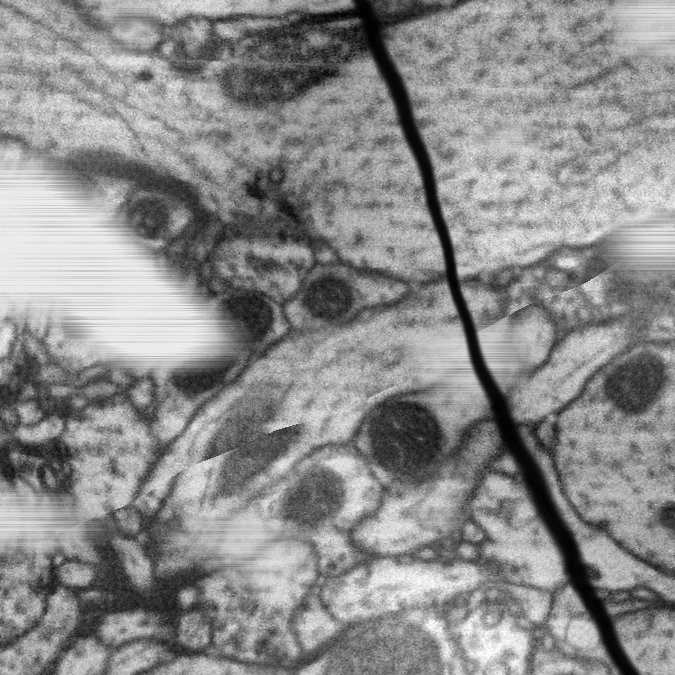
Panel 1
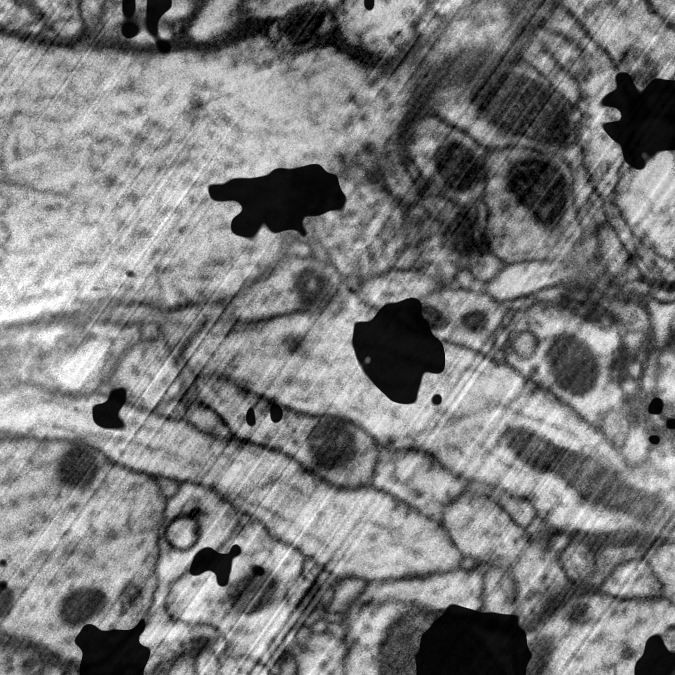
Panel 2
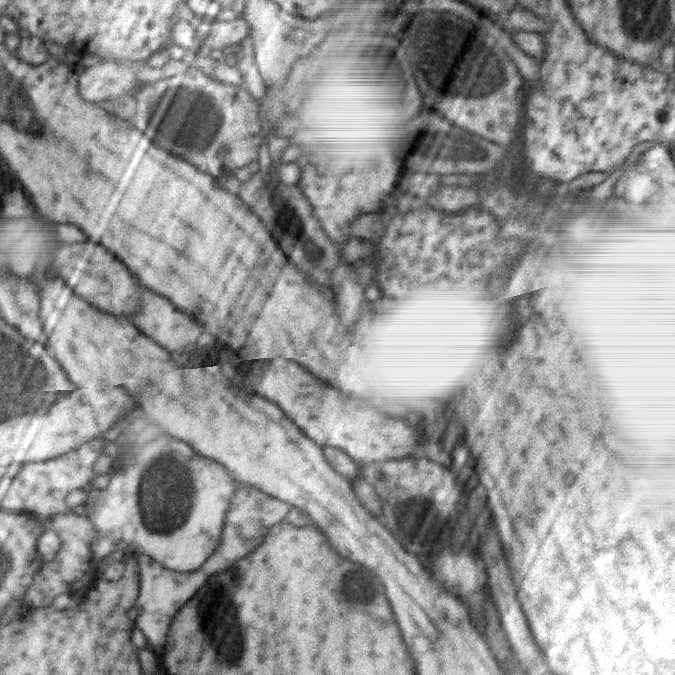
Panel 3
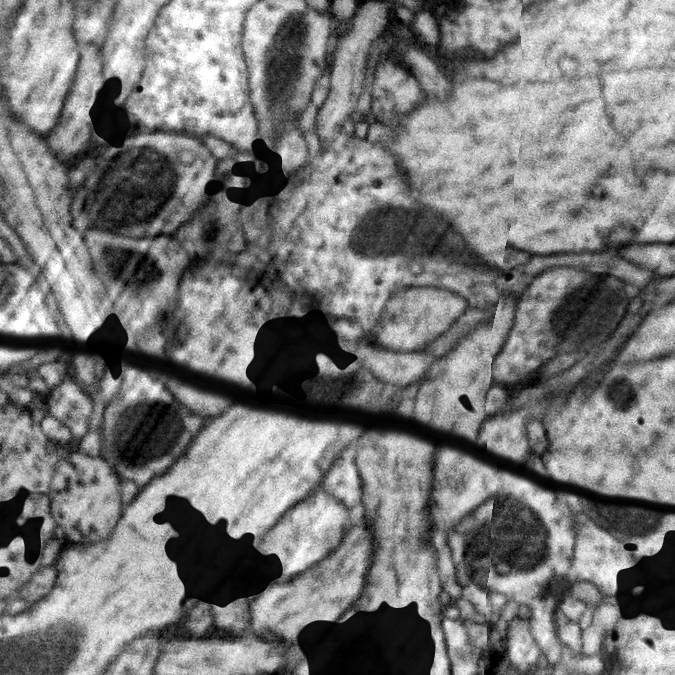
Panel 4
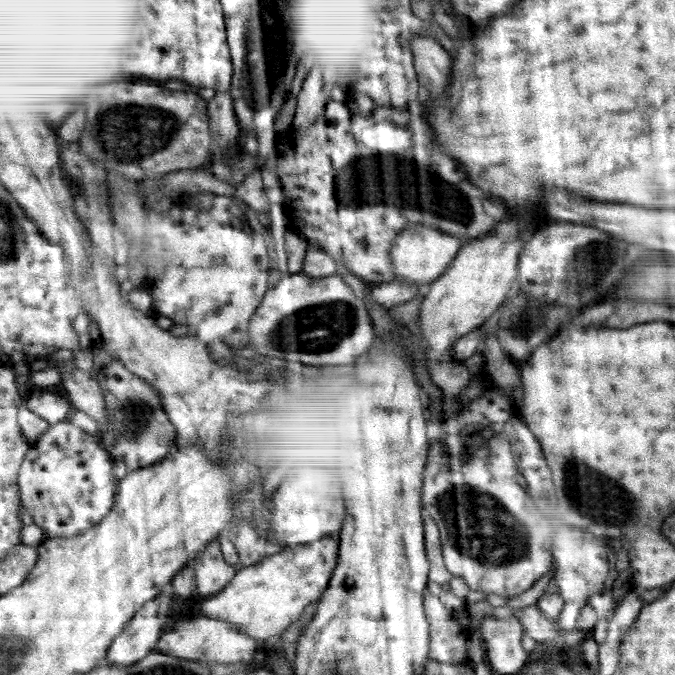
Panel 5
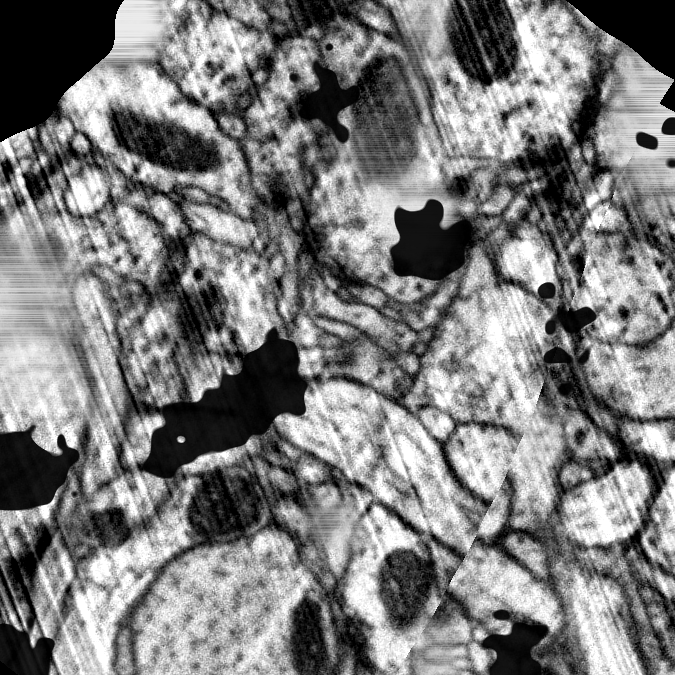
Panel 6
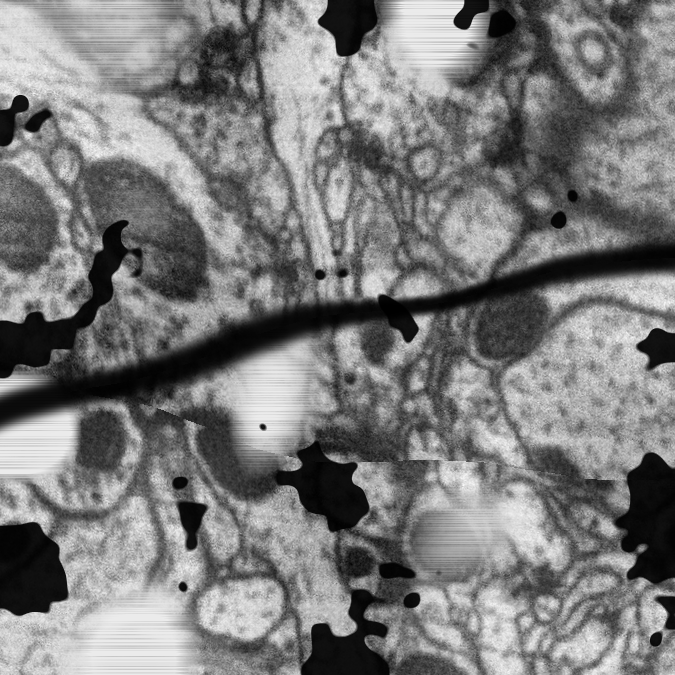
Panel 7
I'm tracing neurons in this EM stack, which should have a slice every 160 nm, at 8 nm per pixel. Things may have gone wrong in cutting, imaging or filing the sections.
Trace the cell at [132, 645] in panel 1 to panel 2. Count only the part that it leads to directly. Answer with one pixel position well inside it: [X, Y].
[631, 580]

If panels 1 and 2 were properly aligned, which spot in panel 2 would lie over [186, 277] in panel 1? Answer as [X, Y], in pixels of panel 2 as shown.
[455, 232]

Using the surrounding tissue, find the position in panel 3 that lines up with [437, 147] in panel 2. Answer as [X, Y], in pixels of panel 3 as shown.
[435, 140]

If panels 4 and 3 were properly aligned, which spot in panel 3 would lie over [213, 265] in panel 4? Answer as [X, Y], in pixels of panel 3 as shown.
[412, 160]

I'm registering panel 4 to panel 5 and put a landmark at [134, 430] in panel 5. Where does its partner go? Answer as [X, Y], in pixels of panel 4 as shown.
[153, 439]

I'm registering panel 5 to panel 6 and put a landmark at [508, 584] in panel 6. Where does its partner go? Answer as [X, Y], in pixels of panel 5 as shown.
[367, 581]

